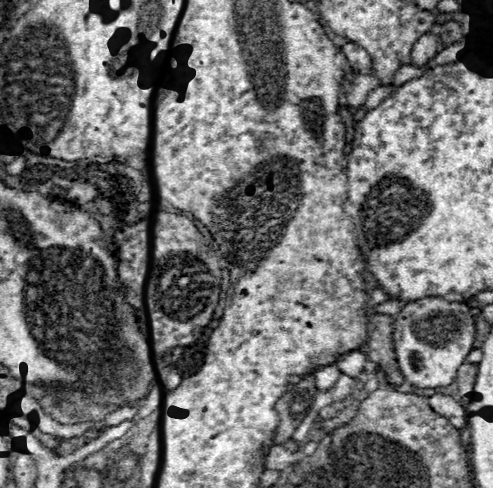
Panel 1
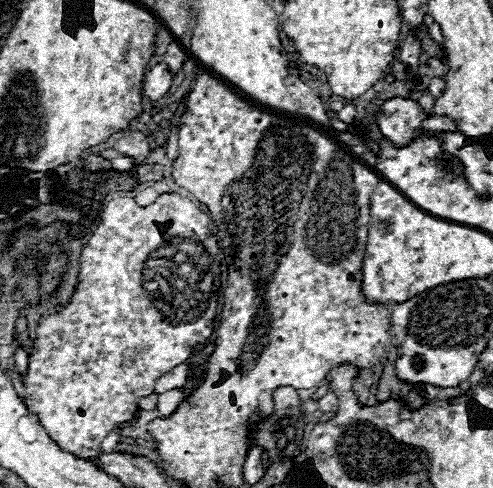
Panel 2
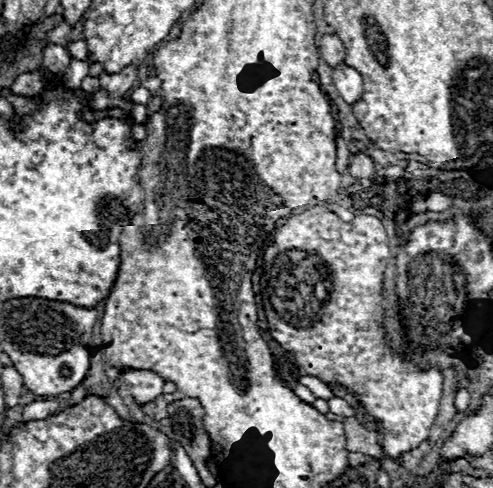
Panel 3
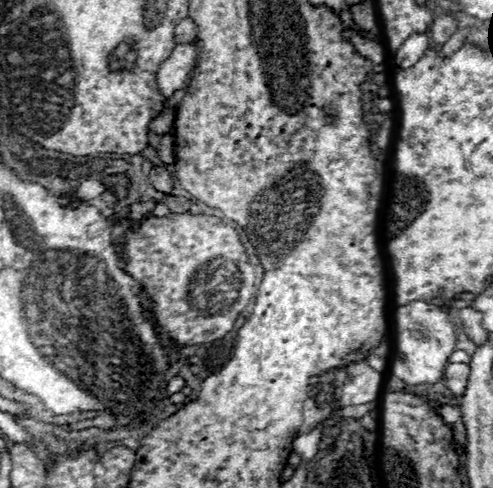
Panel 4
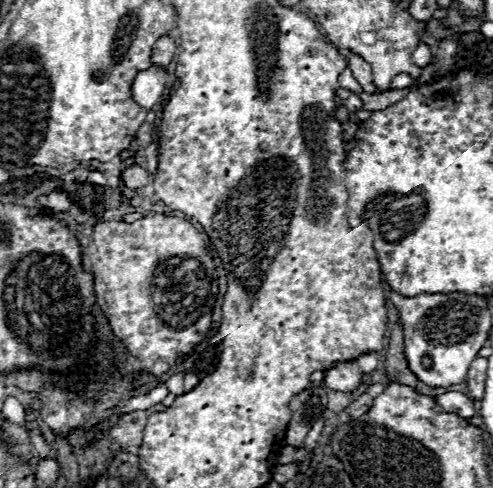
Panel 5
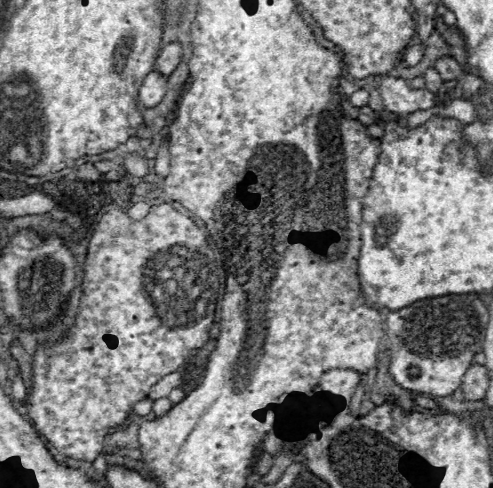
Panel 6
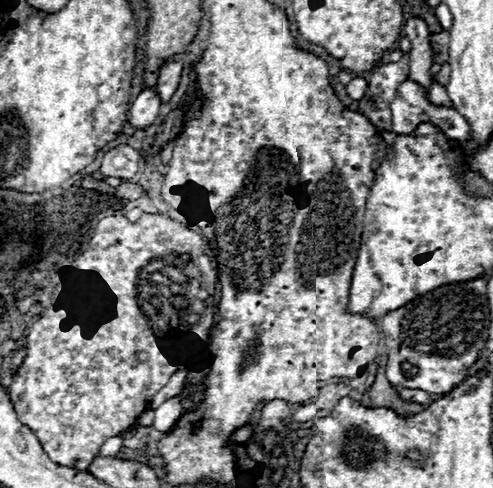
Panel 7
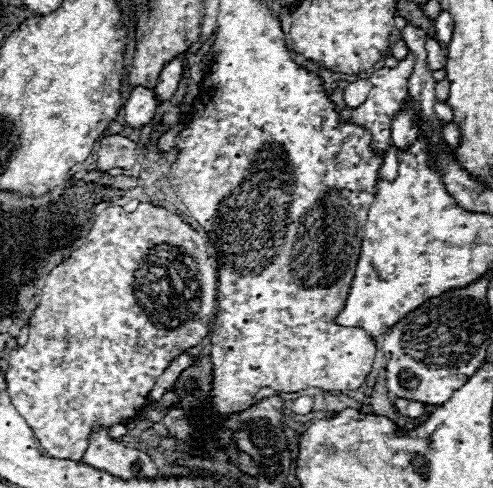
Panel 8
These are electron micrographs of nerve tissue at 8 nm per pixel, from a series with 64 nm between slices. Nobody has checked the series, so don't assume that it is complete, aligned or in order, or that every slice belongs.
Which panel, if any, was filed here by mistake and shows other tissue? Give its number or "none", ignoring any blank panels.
none

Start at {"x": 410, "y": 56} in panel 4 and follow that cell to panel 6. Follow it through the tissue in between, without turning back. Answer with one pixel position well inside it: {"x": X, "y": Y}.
{"x": 413, "y": 56}

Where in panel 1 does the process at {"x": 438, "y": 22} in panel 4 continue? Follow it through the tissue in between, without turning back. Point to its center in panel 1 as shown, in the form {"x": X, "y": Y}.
{"x": 451, "y": 33}

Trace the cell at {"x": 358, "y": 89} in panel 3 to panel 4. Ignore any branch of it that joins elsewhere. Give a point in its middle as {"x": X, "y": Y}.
{"x": 174, "y": 72}

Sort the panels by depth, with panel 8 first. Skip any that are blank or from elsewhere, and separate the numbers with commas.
8, 7, 2, 6, 3, 5, 1, 4

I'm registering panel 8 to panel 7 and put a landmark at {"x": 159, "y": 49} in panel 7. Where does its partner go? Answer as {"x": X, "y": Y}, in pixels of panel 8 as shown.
{"x": 159, "y": 41}

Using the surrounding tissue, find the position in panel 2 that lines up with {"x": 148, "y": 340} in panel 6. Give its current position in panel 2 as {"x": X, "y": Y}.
{"x": 152, "y": 334}

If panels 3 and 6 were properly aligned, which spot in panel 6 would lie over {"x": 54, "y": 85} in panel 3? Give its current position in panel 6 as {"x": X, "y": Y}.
{"x": 449, "y": 87}

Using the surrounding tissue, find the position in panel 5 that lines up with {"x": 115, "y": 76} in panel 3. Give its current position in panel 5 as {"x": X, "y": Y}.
{"x": 380, "y": 83}

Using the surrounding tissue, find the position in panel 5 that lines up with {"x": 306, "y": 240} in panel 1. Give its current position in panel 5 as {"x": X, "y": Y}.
{"x": 306, "y": 246}

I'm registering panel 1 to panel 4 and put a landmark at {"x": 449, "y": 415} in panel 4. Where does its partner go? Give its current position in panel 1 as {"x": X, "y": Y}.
{"x": 458, "y": 414}

